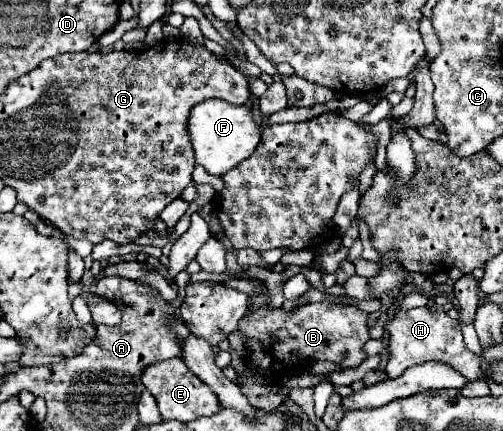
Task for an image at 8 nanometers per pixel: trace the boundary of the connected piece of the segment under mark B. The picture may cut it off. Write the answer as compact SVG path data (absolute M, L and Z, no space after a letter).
M259 291L251 297L251 315L239 321L239 333L245 337L245 371L237 373L235 383L243 389L243 395L247 395L249 403L255 409L273 411L281 407L281 403L287 401L287 395L283 391L269 391L267 383L275 383L281 377L293 375L293 371L303 371L303 367L315 363L315 361L331 361L339 365L341 369L355 369L359 367L367 355L363 351L363 345L371 339L369 327L367 327L367 313L359 311L353 305L335 305L327 301L319 303L307 303L301 305L295 311L281 311L281 309L269 309L267 305L267 291Z

